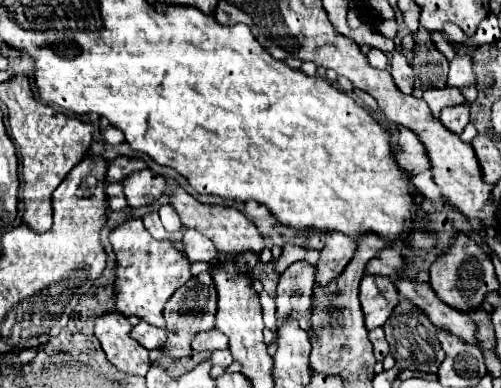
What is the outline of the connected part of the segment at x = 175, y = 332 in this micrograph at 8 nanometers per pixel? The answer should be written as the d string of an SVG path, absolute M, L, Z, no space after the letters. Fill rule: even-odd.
M208 272L192 276L168 300L168 310L164 310L168 340L160 350L166 352L168 358L184 358L184 356L188 356L190 354L190 342L192 342L194 334L204 332L210 326L214 326L214 314L216 314L216 288L214 288L212 276Z

